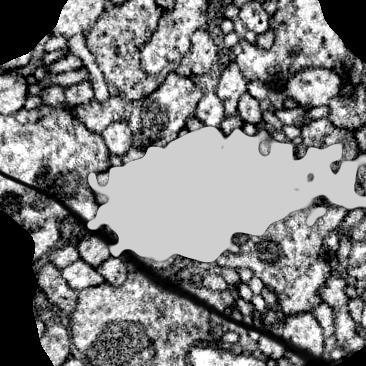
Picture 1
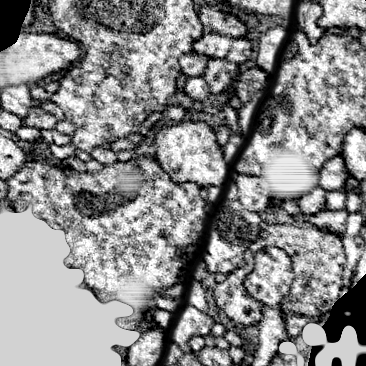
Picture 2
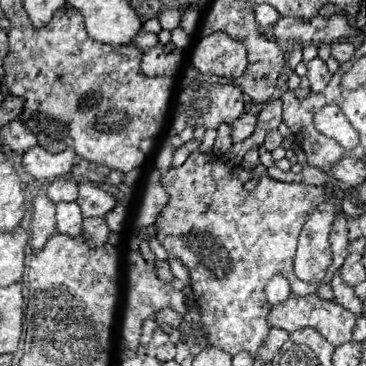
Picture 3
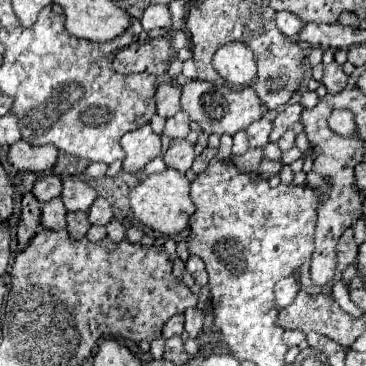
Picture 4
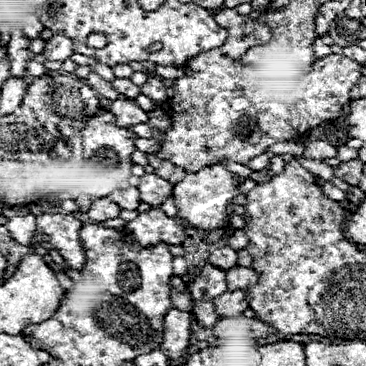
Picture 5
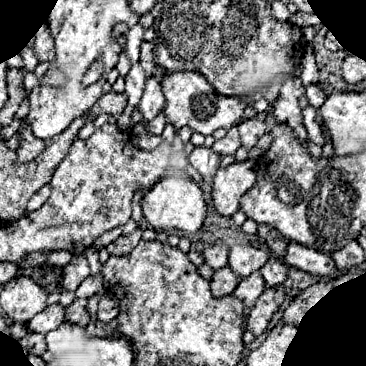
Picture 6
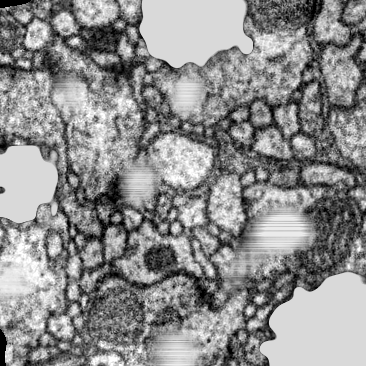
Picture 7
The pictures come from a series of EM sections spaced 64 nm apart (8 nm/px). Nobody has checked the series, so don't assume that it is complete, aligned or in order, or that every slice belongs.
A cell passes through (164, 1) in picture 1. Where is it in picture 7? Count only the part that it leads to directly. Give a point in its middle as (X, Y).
(104, 365)

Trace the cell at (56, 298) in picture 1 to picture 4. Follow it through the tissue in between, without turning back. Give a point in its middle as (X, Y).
(27, 228)

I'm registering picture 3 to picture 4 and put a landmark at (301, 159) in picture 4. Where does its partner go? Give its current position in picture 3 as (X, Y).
(286, 155)

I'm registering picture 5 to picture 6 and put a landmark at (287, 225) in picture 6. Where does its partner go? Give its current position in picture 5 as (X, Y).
(158, 293)

